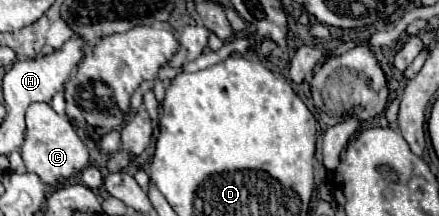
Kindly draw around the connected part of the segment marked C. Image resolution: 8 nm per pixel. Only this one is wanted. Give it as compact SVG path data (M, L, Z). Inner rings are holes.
M44 102L32 104L26 112L26 138L20 148L20 154L24 158L28 172L36 174L40 178L40 182L50 184L50 186L56 186L56 182L60 184L60 182L68 180L70 176L78 174L88 164L88 148L78 138L70 120L66 116L56 114Z

